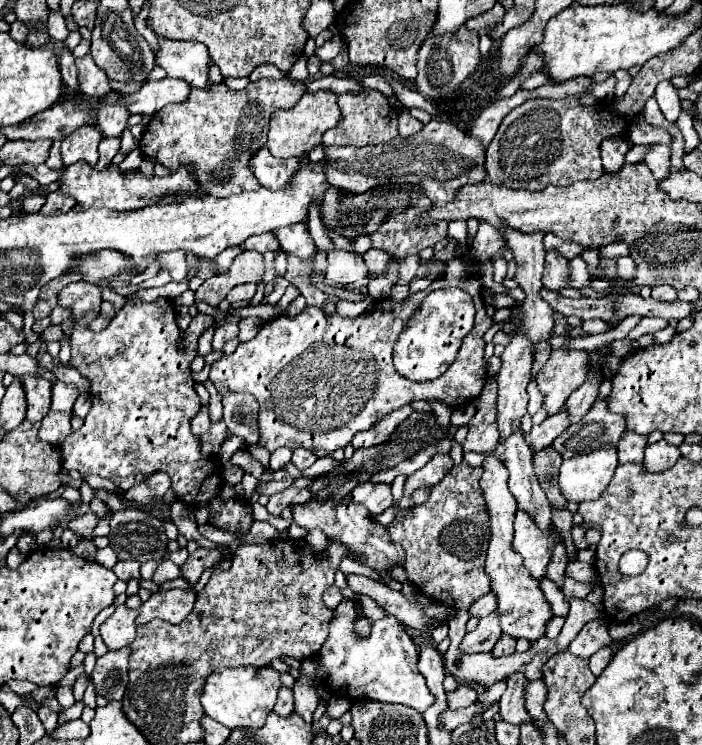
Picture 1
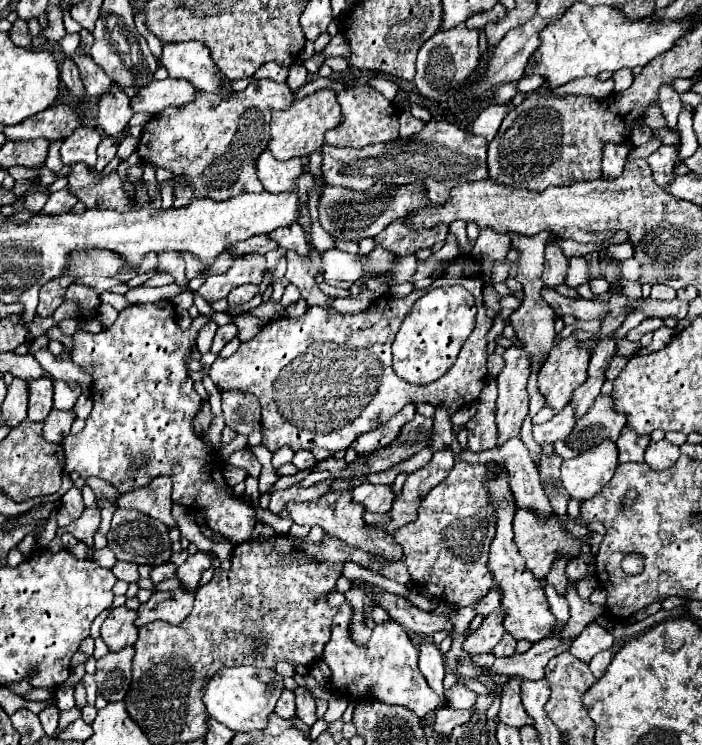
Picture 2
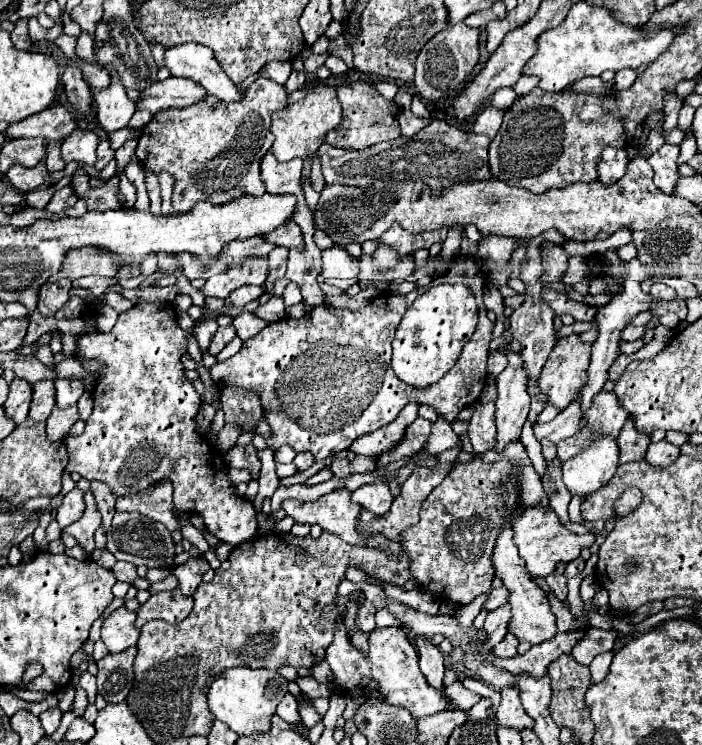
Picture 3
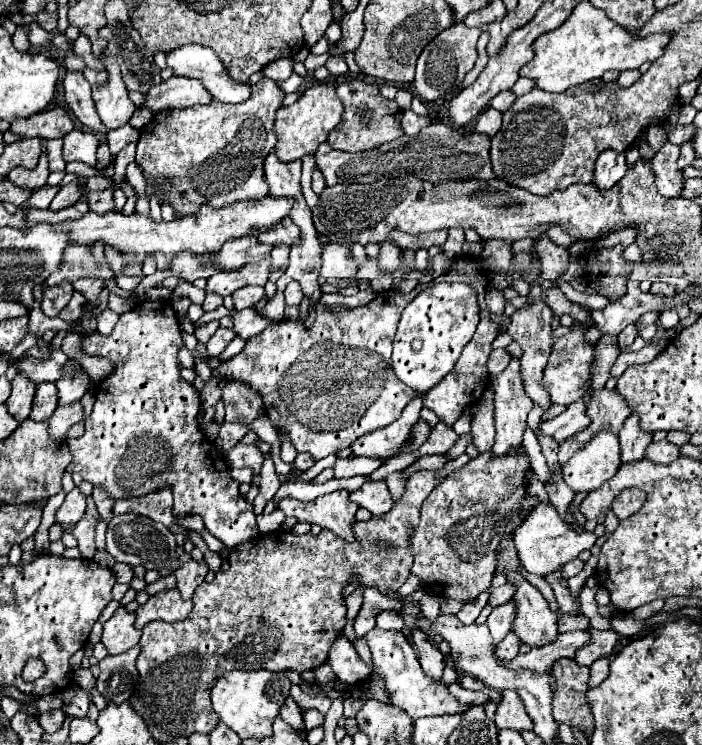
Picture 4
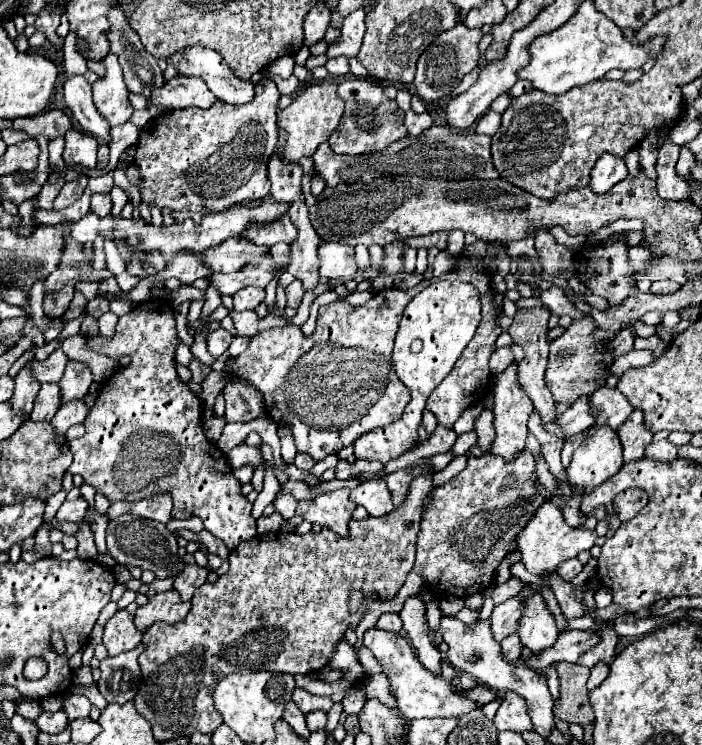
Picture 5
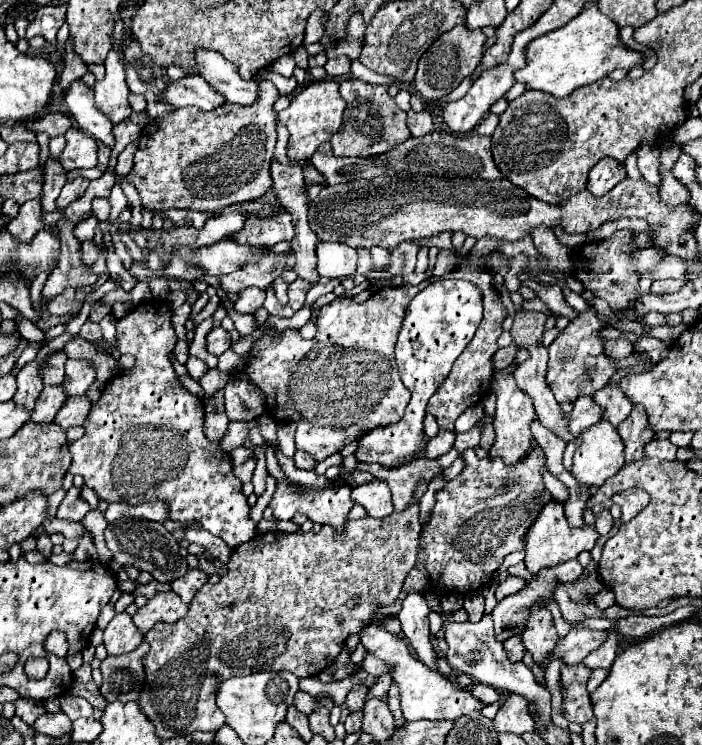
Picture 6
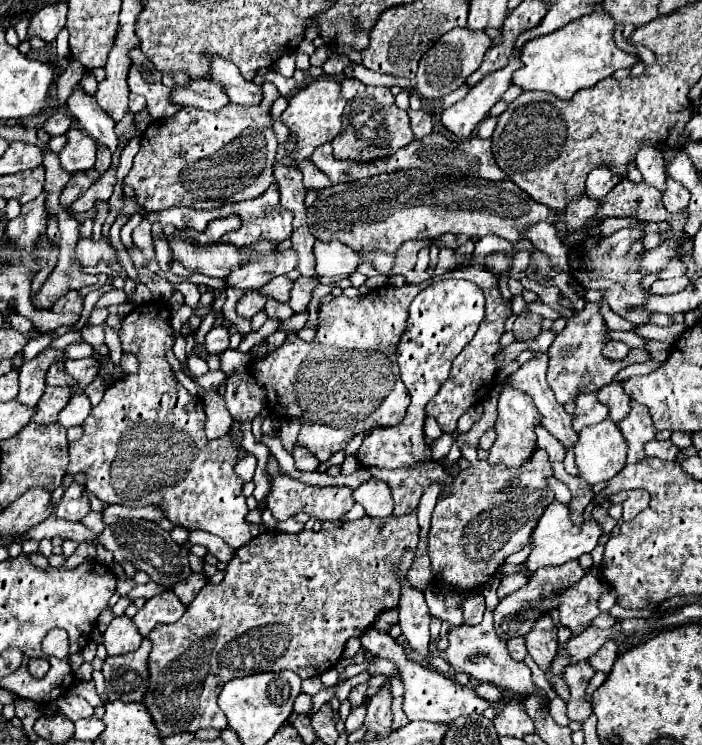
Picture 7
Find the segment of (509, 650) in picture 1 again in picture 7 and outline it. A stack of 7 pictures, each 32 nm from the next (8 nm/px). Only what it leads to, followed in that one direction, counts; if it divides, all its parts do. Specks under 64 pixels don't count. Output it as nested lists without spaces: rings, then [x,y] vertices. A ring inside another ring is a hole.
[[[512,638],[512,640],[508,640],[508,650],[510,650],[510,656],[514,660],[524,660],[526,654],[528,654],[524,638]]]

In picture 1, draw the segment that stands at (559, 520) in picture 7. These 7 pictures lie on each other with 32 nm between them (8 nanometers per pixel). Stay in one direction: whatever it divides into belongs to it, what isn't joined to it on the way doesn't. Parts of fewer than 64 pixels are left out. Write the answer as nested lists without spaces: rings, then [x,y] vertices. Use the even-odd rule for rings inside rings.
[[[518,510],[514,520],[514,550],[524,558],[524,566],[532,572],[534,578],[544,578],[548,562],[552,558],[550,550],[552,530],[542,530],[538,524],[524,512]]]

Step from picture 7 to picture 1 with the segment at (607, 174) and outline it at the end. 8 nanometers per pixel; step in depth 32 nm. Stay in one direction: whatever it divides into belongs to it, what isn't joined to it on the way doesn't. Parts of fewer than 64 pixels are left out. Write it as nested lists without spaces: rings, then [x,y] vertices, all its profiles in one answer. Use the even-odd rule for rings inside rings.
[[[624,138],[618,140],[604,140],[600,146],[602,152],[602,166],[606,174],[616,174],[624,166],[624,156],[630,150],[630,142]]]

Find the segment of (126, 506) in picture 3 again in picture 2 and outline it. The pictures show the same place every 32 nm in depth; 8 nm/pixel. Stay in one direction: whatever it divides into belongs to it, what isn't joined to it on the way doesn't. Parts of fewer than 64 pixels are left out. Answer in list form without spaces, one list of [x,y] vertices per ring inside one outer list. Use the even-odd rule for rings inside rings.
[[[168,476],[154,478],[148,486],[136,488],[124,496],[118,496],[116,506],[144,512],[146,516],[160,520],[168,528],[176,528],[176,520],[172,518],[172,482]]]

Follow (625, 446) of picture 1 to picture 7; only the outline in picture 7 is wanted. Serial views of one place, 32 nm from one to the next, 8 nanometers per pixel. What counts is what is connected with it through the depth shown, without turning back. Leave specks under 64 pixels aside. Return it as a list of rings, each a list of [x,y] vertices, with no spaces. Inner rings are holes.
[[[630,400],[630,412],[618,426],[628,442],[628,464],[638,464],[646,458],[644,444],[656,436],[648,408],[644,408],[644,404],[636,404],[636,400]]]

